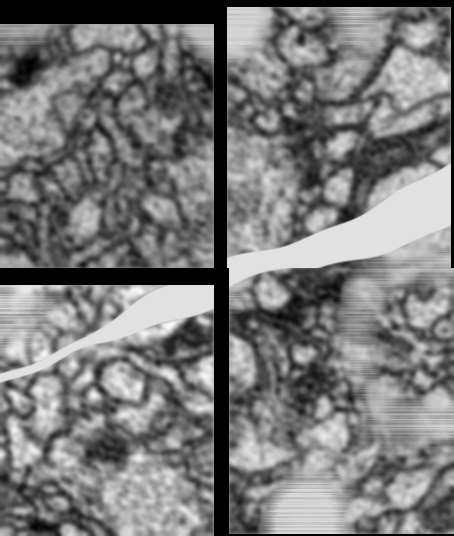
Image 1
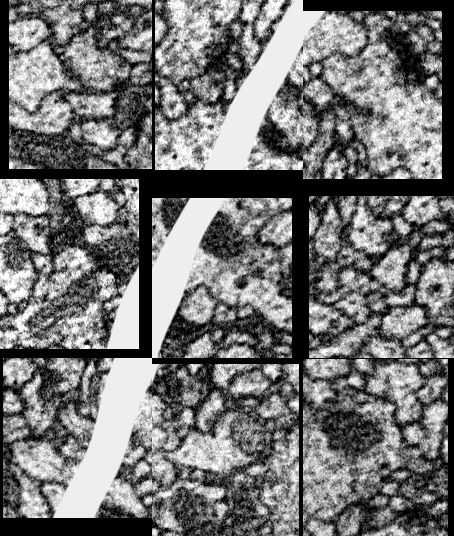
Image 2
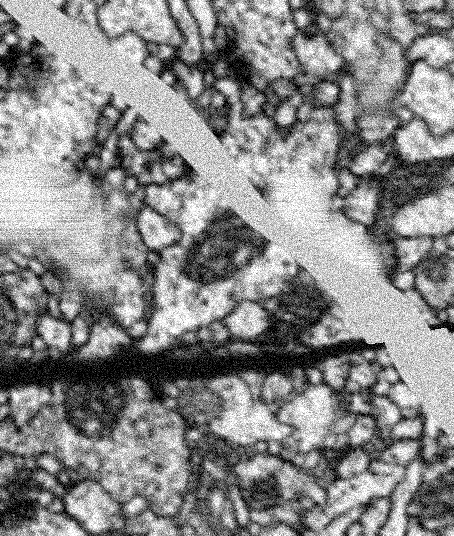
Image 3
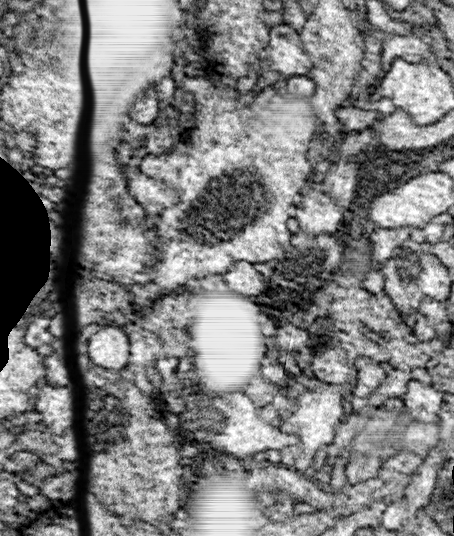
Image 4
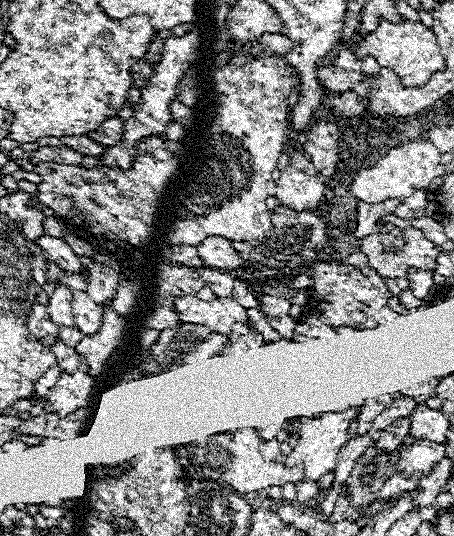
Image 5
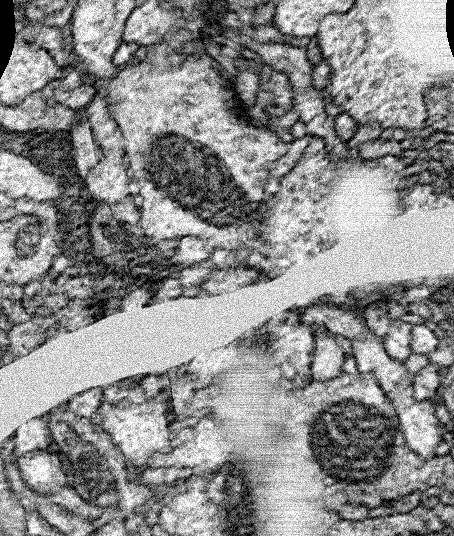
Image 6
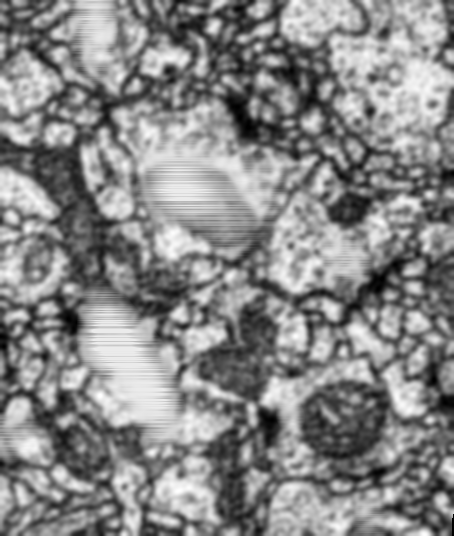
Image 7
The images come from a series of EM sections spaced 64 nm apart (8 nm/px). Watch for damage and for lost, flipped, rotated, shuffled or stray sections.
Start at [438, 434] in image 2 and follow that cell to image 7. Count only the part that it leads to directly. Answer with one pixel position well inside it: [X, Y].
[408, 397]

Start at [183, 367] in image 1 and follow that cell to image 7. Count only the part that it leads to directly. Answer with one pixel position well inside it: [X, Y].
[196, 339]

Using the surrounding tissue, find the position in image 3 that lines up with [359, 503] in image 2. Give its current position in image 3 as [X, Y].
[88, 487]

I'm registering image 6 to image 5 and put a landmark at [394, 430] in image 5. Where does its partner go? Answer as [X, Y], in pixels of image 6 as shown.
[67, 436]

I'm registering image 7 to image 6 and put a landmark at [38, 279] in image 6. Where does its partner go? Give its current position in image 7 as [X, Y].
[47, 302]

